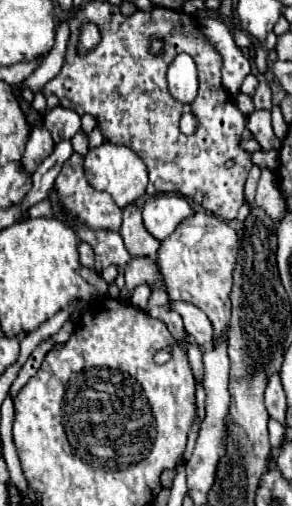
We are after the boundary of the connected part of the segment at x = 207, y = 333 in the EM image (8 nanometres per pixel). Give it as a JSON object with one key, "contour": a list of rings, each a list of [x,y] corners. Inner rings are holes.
{"contour":[[[173,301],[173,309],[183,317],[185,329],[197,339],[197,343],[201,347],[209,347],[209,343],[213,343],[213,325],[209,321],[209,317],[197,309],[195,305],[189,305],[185,301]]]}

